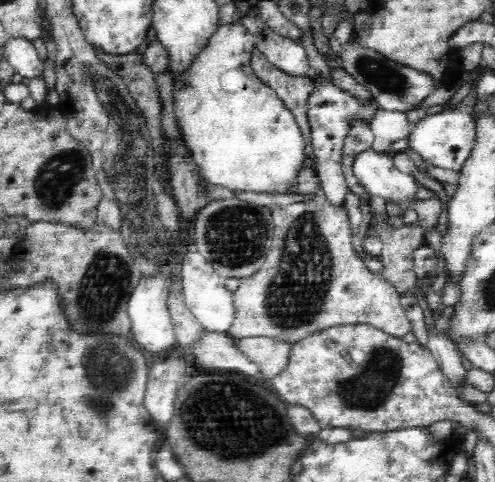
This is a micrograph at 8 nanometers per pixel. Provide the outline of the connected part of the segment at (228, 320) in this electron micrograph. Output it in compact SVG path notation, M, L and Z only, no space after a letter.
M196 249L188 253L182 260L180 280L187 308L198 320L198 323L207 332L227 333L234 323L233 294L226 289L224 279L207 264L207 261Z

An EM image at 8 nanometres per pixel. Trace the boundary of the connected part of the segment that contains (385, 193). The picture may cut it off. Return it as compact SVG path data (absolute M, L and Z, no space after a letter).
M372 147L362 150L354 156L352 160L353 175L359 180L359 183L375 198L390 198L394 202L416 202L414 192L416 192L417 183L412 174L400 172L393 163L393 158L386 152L376 152Z

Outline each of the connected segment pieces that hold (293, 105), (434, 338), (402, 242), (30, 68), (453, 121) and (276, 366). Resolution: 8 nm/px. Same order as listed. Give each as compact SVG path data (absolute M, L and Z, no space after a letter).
M254 49L251 56L251 68L262 83L268 85L284 101L284 104L292 111L301 128L306 146L307 158L312 156L310 146L310 127L306 119L306 100L312 94L312 76L292 77L286 75L268 62L267 58L258 50Z
M436 329L428 334L428 339L430 339L430 342L428 342L427 349L437 360L438 368L450 381L450 385L461 391L466 384L466 369L458 348L454 347L454 343L447 336L439 334Z
M417 220L403 224L400 229L392 229L390 225L386 225L379 228L379 238L383 240L383 247L377 257L382 263L382 270L378 275L389 282L401 296L406 296L413 291L416 281L412 250L424 244L424 229Z
M26 37L8 38L3 48L4 59L24 78L34 78L44 72L43 62L38 58L32 41Z
M460 107L456 110L426 115L412 125L407 140L408 146L428 164L458 173L474 146L474 136L474 118L468 108Z
M260 336L238 339L236 345L266 378L274 378L288 364L291 344L285 341Z

